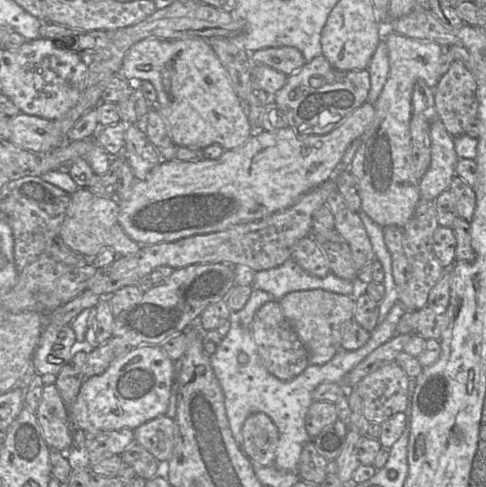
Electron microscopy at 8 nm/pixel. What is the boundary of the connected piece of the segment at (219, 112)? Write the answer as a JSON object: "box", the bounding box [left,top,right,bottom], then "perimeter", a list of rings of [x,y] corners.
{"box":[120,37,254,150],"perimeter":[[[201,37],[140,40],[127,51],[120,75],[133,82],[148,80],[154,86],[156,109],[176,146],[203,150],[219,144],[224,150],[231,150],[243,145],[254,133],[228,72],[207,40]]]}

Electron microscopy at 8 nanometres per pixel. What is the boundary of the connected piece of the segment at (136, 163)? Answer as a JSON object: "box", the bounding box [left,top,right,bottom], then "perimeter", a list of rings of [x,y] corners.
{"box":[124,124,162,180],"perimeter":[[[129,124],[125,133],[124,155],[136,179],[144,180],[162,161],[162,157],[147,137],[142,125]]]}

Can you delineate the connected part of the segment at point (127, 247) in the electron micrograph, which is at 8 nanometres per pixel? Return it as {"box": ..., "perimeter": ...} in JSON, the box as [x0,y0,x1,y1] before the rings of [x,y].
{"box":[60,188,141,258],"perimeter":[[[78,188],[71,194],[60,236],[69,248],[88,258],[94,258],[105,248],[111,248],[117,256],[133,254],[141,245],[125,233],[118,221],[118,214],[119,203],[116,198],[97,195],[88,188]]]}

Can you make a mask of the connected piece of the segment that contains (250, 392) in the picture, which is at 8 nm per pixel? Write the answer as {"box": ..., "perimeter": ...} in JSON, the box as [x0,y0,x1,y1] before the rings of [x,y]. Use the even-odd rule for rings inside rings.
{"box":[209,289,405,465],"perimeter":[[[253,289],[245,306],[231,312],[230,328],[222,338],[216,352],[209,356],[210,364],[221,385],[225,397],[225,410],[232,435],[244,452],[242,427],[253,413],[262,412],[268,415],[279,431],[279,440],[275,459],[285,459],[291,465],[299,465],[300,455],[304,445],[311,440],[305,429],[305,416],[313,404],[313,391],[322,383],[341,383],[344,377],[371,352],[396,335],[396,326],[405,313],[403,308],[395,303],[384,321],[370,332],[369,340],[355,351],[341,348],[335,356],[324,365],[309,365],[300,375],[290,381],[281,381],[268,372],[258,354],[257,344],[253,338],[252,322],[257,310],[266,302],[273,300],[268,292]],[[246,353],[246,364],[238,362],[238,354]]]}

